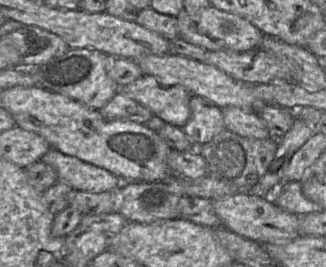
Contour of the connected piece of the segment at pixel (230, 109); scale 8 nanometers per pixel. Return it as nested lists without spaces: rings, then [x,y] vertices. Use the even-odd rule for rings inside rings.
[[[228,106],[221,109],[225,129],[242,137],[267,139],[270,136],[268,129],[258,114],[235,106]]]

